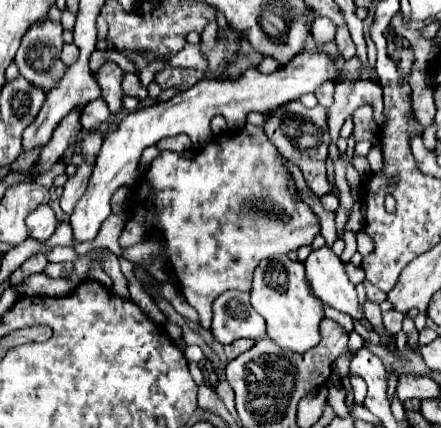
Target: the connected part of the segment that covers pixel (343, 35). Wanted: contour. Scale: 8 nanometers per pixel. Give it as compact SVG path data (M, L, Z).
M340 26L338 30L336 30L336 44L338 44L338 50L340 50L340 56L344 58L344 60L350 60L352 56L354 56L354 52L356 52L356 46L354 46L354 42L352 42L352 36L350 36L350 30L348 30L348 26Z

